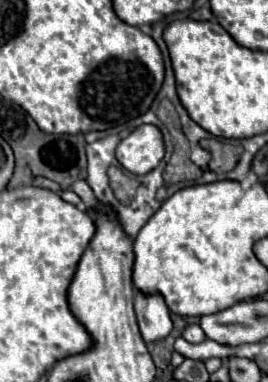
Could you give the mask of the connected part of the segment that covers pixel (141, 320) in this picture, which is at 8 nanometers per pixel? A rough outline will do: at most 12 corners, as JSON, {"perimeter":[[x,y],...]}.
{"perimeter":[[135,293],[135,313],[145,343],[173,329],[163,295]]}

